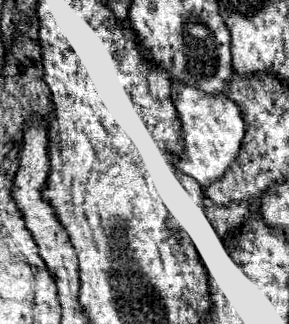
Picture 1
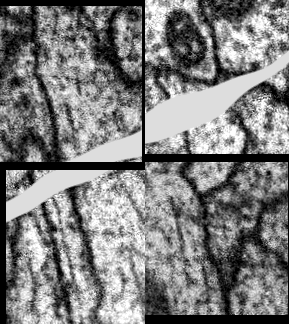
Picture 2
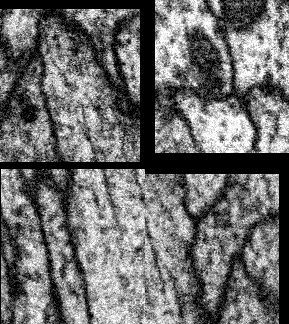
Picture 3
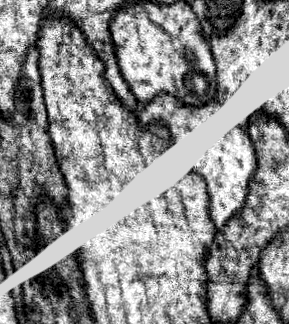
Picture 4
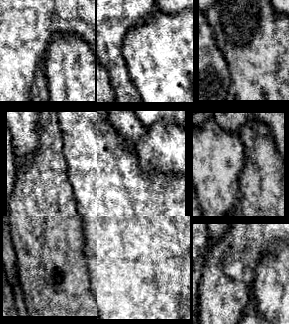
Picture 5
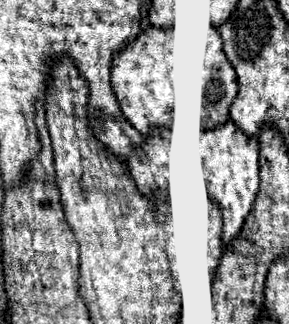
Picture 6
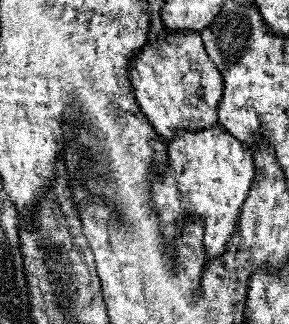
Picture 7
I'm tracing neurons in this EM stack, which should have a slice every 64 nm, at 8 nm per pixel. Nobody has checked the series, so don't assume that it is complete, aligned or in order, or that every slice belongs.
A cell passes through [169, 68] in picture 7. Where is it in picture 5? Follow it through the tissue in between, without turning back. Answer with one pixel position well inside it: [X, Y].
[169, 56]

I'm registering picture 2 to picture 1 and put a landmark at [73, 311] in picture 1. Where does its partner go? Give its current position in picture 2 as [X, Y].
[89, 323]

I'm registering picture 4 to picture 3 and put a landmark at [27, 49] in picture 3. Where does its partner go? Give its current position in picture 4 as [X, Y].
[25, 31]

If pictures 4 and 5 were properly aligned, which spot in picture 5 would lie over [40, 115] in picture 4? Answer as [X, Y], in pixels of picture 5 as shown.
[55, 131]

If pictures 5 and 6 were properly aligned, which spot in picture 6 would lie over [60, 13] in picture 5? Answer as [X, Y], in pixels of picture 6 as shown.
[46, 23]

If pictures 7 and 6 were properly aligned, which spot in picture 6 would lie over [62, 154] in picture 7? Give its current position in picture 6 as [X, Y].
[52, 151]

